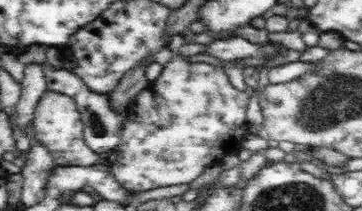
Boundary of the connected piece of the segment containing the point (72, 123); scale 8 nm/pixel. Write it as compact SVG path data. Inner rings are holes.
M51 89L44 91L34 107L32 128L35 130L35 135L32 140L48 148L48 152L57 166L88 167L98 164L98 154L84 142L83 123L76 107L74 98Z

